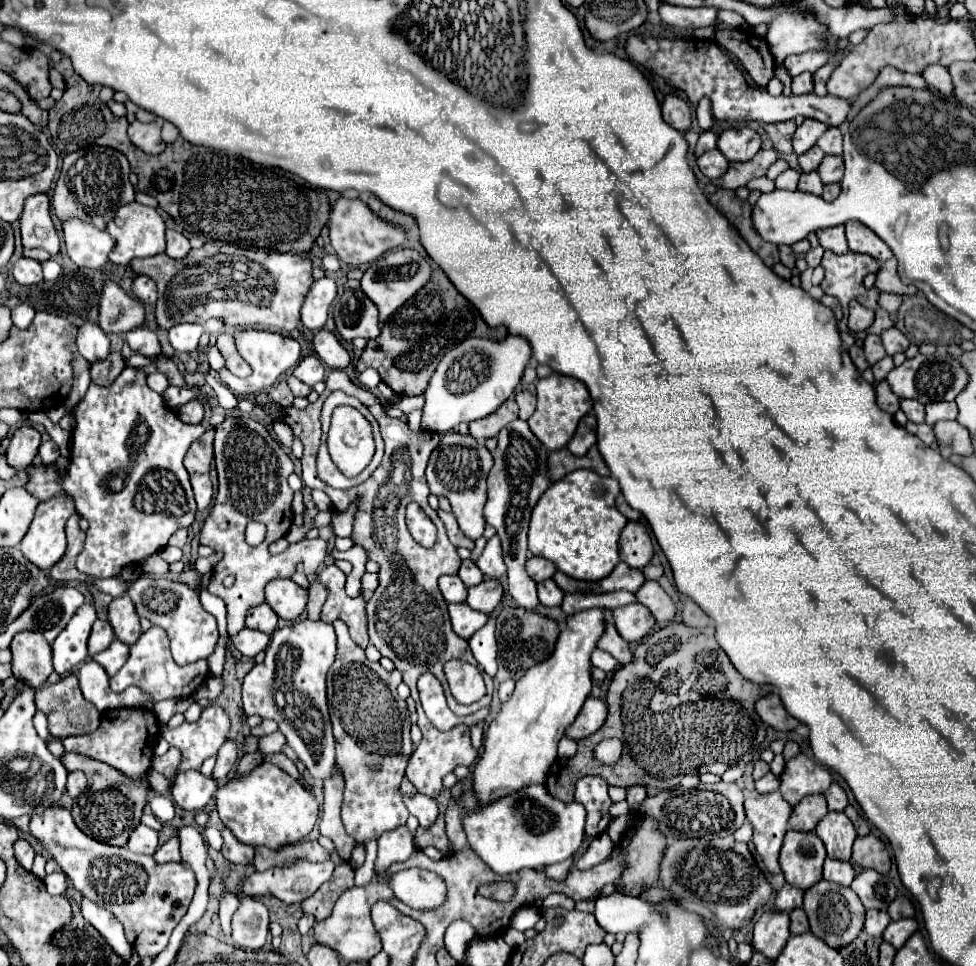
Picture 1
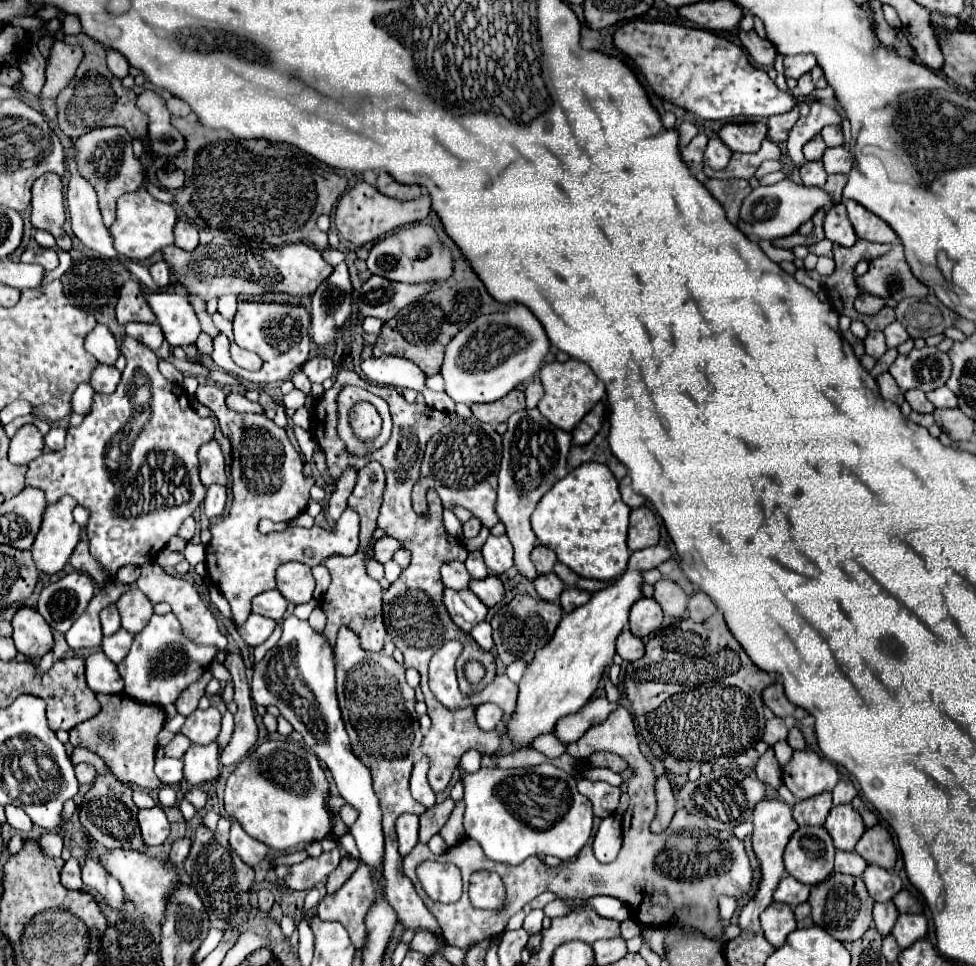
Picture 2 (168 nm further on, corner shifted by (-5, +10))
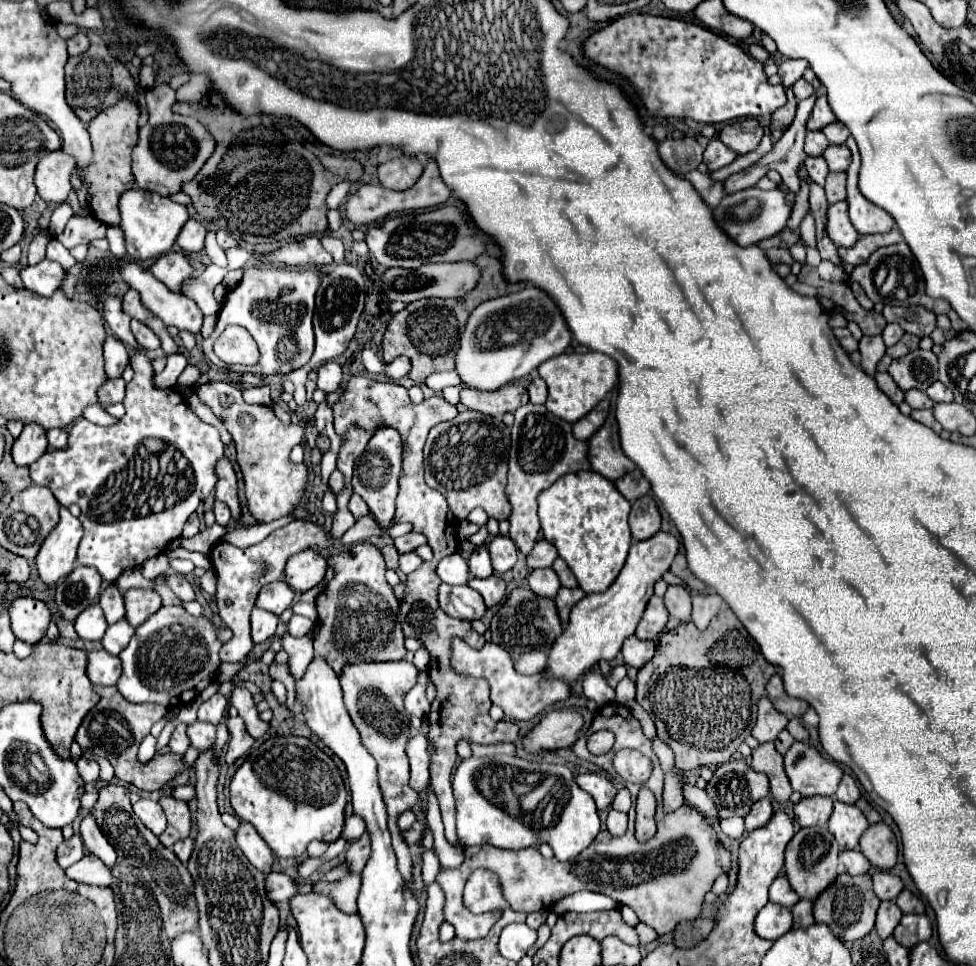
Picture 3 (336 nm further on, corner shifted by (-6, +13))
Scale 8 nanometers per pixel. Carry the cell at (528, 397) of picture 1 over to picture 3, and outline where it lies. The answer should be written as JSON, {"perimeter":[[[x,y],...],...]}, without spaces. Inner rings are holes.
{"perimeter":[[[533,379],[531,381],[531,385],[529,385],[529,399],[531,399],[531,403],[545,403],[545,399],[547,399],[547,385],[545,385],[545,381],[543,379]]]}

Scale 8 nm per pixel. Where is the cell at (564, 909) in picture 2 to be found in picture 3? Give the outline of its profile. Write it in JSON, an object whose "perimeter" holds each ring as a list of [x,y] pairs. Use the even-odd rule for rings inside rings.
{"perimeter":[[[577,891],[575,895],[567,895],[563,899],[559,899],[551,911],[565,915],[565,913],[593,913],[593,911],[613,911],[619,909],[619,903],[601,895],[601,893],[593,893],[593,891]]]}

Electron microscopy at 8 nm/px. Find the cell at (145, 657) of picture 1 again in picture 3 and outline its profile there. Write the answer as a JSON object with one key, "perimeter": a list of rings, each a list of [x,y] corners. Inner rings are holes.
{"perimeter":[[[181,605],[161,607],[143,625],[135,629],[133,639],[119,653],[123,663],[123,675],[117,689],[131,703],[159,703],[165,707],[179,707],[195,697],[213,683],[221,665],[219,649],[221,643],[215,635],[217,625],[209,619],[191,617]]]}

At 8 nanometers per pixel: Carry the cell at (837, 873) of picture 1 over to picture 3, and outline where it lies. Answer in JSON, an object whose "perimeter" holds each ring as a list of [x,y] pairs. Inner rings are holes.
{"perimeter":[[[859,849],[839,853],[839,867],[837,867],[839,873],[863,875],[863,873],[869,873],[869,867],[871,867],[871,863],[867,861],[867,857]]]}

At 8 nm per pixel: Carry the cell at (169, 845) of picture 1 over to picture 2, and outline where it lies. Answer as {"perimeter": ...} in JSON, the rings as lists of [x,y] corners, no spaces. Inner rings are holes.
{"perimeter":[[[178,838],[178,840],[172,844],[170,860],[172,860],[176,866],[182,866],[182,862],[186,860],[186,856],[188,856],[188,852],[190,852],[190,846],[192,846],[192,840],[190,840],[190,838]]]}

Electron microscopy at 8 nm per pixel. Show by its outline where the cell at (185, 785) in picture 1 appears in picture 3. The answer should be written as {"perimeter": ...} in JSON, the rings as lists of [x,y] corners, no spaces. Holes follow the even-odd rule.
{"perimeter":[[[195,721],[193,725],[187,727],[189,741],[199,753],[205,753],[207,749],[211,749],[215,745],[215,733],[217,733],[217,727],[211,723],[197,723]]]}

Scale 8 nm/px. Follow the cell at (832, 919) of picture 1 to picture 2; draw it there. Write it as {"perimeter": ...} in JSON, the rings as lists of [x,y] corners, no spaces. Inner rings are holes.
{"perimeter":[[[832,874],[824,882],[812,886],[808,902],[812,906],[814,924],[824,928],[828,934],[832,934],[840,942],[852,942],[852,940],[862,938],[862,934],[872,924],[874,900],[870,898],[862,878],[854,878],[854,876],[846,876],[846,874]]]}

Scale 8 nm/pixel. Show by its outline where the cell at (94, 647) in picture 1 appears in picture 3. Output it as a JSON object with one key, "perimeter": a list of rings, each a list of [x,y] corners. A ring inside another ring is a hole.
{"perimeter":[[[109,585],[101,597],[99,597],[99,605],[105,613],[105,619],[109,625],[121,621],[125,617],[125,607],[123,607],[123,597],[119,593],[119,589],[115,585]]]}

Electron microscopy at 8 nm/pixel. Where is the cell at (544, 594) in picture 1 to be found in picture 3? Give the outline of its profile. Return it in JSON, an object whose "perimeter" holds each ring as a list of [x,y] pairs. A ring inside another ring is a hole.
{"perimeter":[[[549,567],[549,569],[535,569],[531,575],[529,575],[529,587],[533,593],[541,595],[541,597],[555,597],[557,591],[561,589],[561,583],[559,583],[559,577],[557,573]]]}

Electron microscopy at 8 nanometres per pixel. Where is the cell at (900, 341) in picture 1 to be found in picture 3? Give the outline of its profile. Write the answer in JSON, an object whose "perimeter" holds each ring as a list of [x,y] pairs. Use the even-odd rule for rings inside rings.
{"perimeter":[[[889,323],[887,327],[885,327],[885,331],[883,331],[883,339],[885,339],[885,345],[887,347],[891,347],[891,345],[895,345],[901,337],[903,337],[903,329],[899,327],[899,325],[893,325],[893,323]]]}

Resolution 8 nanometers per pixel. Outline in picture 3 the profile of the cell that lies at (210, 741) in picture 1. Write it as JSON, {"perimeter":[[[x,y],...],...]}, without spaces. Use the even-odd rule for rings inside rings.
{"perimeter":[[[215,693],[211,699],[201,703],[199,713],[197,713],[197,721],[207,721],[207,723],[213,723],[213,725],[219,725],[225,709],[227,709],[227,699],[223,695]]]}

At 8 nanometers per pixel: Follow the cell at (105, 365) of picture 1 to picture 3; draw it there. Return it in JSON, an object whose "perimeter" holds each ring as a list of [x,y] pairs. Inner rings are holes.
{"perimeter":[[[107,379],[99,389],[99,405],[109,405],[123,401],[125,397],[125,381],[123,379]]]}

